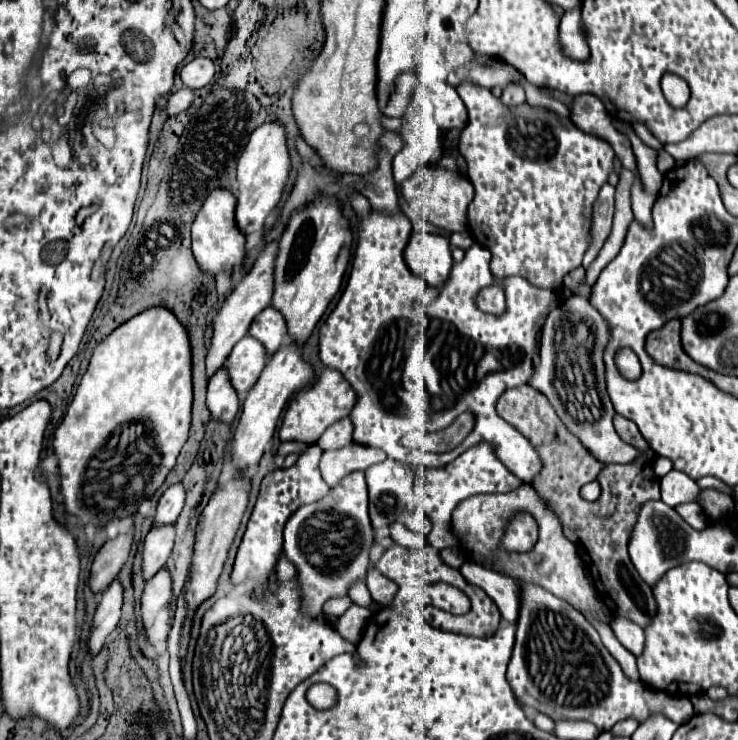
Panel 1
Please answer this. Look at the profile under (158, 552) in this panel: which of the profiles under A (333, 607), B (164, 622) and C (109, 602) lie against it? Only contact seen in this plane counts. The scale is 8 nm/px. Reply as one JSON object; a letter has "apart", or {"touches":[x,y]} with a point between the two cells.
{"A":"apart","B":{"touches":[155,573]},"C":"apart"}

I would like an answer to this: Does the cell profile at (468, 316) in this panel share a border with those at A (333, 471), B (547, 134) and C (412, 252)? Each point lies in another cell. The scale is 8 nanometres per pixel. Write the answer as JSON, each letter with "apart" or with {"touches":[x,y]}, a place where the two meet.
{"A":{"touches":[372,447]},"B":{"touches":[529,282]},"C":{"touches":[419,275]}}

